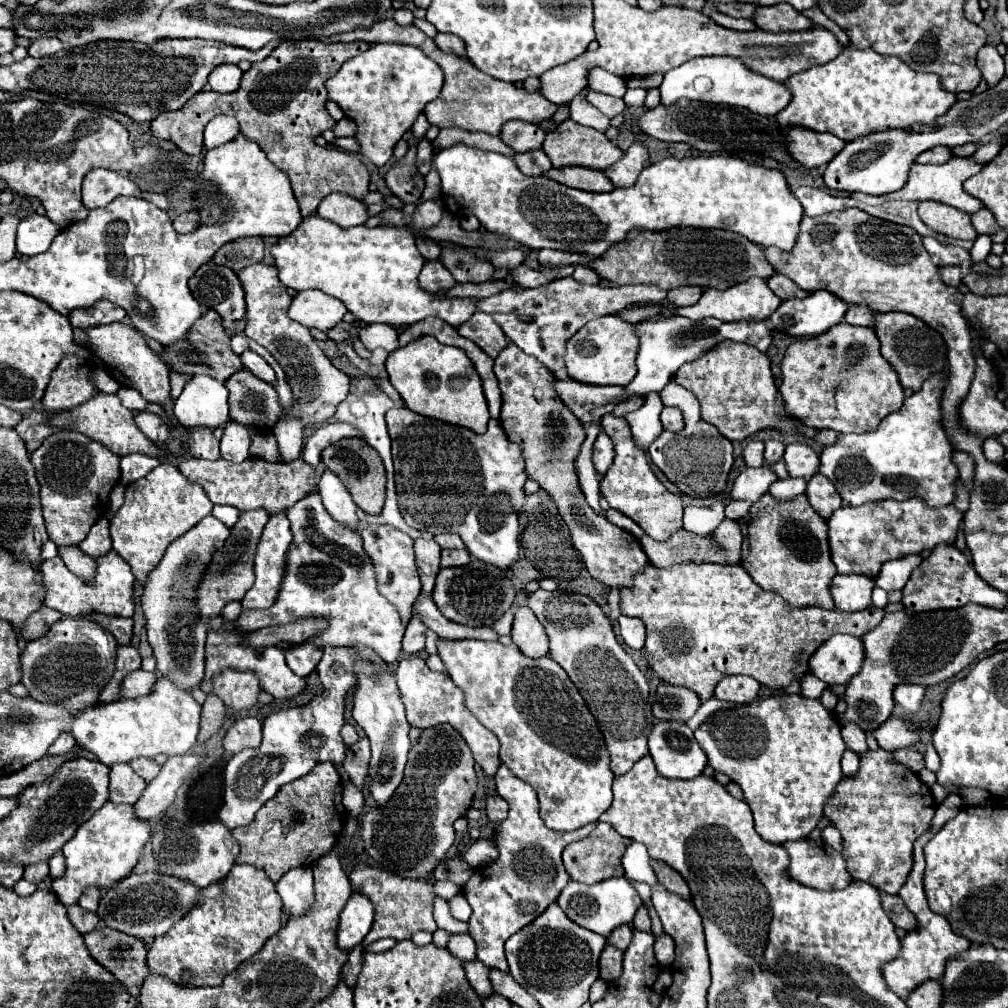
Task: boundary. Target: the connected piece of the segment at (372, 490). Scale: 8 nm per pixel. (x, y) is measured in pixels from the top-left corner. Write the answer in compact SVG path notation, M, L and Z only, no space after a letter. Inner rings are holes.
M343 438L331 446L327 446L321 454L325 466L335 472L337 476L349 476L345 480L347 490L353 496L353 502L367 514L379 514L385 502L385 468L383 462L379 460L379 454L375 448L371 448L365 440L361 438Z

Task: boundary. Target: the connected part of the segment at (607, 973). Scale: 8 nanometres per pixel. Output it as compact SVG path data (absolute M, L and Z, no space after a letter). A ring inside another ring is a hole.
M607 944L603 954L601 954L601 960L599 960L599 968L601 968L601 978L605 982L611 982L615 978L621 976L621 966L623 964L623 952L619 948L615 948L613 944Z

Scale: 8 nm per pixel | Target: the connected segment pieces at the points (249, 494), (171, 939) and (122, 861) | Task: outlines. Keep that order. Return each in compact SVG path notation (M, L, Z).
M249 456L241 464L229 462L225 458L217 460L201 460L201 458L183 458L179 462L179 472L187 476L191 482L201 484L207 498L213 504L227 504L235 506L237 510L255 510L265 508L269 514L277 514L279 510L291 508L297 500L301 500L305 494L315 490L317 478L315 470L309 464L303 464L301 458L297 458L291 464L283 462L267 462L263 458Z
M235 864L221 882L201 890L199 904L149 946L147 964L183 986L219 986L239 964L255 956L281 924L281 900L267 874L249 864Z
M105 802L85 824L77 828L73 838L63 846L67 872L63 878L52 882L52 890L63 904L77 902L77 896L85 886L97 886L101 890L111 888L123 876L133 872L139 862L143 846L149 842L149 826L135 818L133 804Z

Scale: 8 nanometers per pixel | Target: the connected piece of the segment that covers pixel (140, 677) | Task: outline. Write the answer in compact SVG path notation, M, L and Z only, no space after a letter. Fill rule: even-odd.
M133 670L121 682L121 696L123 698L145 696L147 692L151 692L151 684L155 684L155 674L153 672Z

